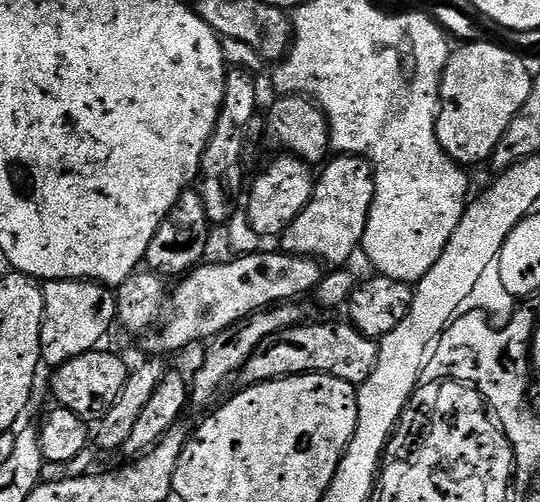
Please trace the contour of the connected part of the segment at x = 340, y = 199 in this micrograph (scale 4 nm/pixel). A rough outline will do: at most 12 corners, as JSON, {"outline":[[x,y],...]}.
{"outline":[[366,156],[322,166],[282,252],[343,267],[375,198]]}

